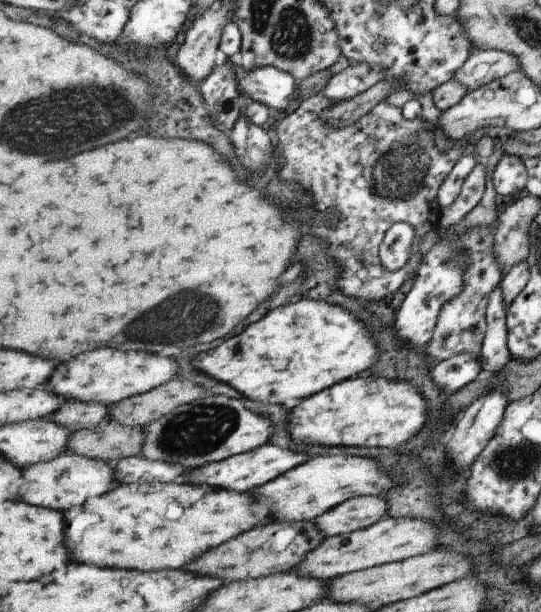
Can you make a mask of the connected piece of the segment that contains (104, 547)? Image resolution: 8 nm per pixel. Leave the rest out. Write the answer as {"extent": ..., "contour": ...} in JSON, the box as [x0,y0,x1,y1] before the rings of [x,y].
{"extent":[65,480,271,570],"contour":[[[180,480],[173,483],[139,483],[118,484],[113,490],[101,498],[93,498],[89,504],[79,508],[71,508],[65,512],[65,524],[69,524],[69,532],[65,544],[71,552],[71,558],[85,564],[97,564],[101,568],[139,568],[139,570],[165,570],[165,568],[181,568],[207,550],[231,540],[255,528],[257,524],[271,521],[267,504],[257,504],[253,496],[239,494],[234,490],[213,490],[207,485],[193,488],[191,483]]]}

